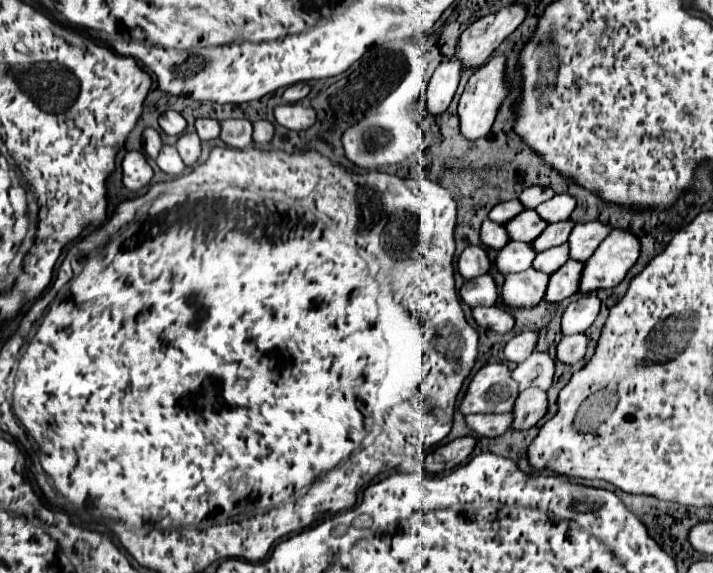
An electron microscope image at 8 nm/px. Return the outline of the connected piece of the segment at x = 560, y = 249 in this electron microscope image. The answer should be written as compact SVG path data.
M567 242L563 246L555 246L551 250L543 250L537 254L535 262L533 262L533 268L541 270L541 272L547 272L547 274L553 274L557 272L565 262L567 262Z

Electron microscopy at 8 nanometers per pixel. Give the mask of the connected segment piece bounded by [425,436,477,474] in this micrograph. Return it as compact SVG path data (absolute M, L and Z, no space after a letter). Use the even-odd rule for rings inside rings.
M463 436L457 438L445 446L435 448L427 458L425 458L425 470L431 474L443 474L451 472L455 466L467 460L467 456L473 452L477 440L475 436Z

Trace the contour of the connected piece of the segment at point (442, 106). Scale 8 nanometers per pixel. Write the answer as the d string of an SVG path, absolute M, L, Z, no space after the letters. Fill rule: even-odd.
M457 56L447 58L441 62L427 86L427 110L429 114L441 114L447 110L449 102L453 100L453 94L459 84L459 74L461 74L461 60Z

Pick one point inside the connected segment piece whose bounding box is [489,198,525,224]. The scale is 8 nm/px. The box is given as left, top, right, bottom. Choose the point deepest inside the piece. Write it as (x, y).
(502, 213)

